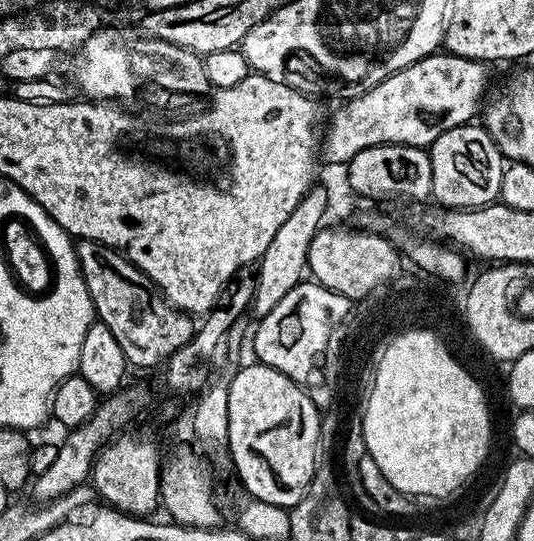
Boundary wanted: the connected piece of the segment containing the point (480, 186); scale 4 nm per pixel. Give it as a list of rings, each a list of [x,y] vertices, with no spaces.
[[[470,123],[443,131],[435,143],[428,146],[431,159],[432,200],[446,209],[478,209],[494,204],[501,196],[506,162],[499,147],[485,130],[484,124]]]

